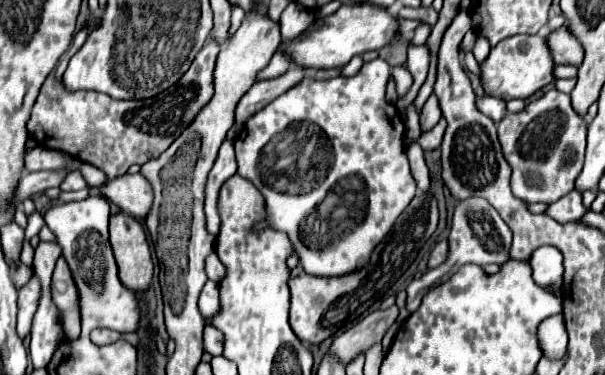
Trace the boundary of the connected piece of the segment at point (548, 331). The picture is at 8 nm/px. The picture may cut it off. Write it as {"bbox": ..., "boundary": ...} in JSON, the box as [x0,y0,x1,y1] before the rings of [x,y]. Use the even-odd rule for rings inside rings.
{"bbox":[538,314,568,358],"boundary":[[[563,314],[546,318],[538,328],[538,338],[540,338],[540,346],[542,346],[546,358],[560,358],[568,346]]]}

